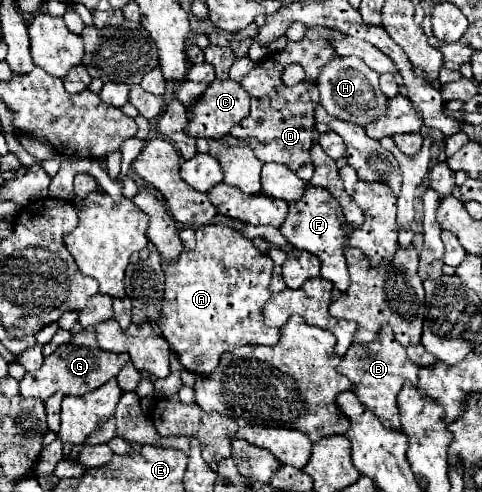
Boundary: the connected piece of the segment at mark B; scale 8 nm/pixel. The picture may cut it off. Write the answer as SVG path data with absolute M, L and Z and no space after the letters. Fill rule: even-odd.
M388 325L380 331L378 341L364 343L364 345L352 343L344 355L344 361L338 365L338 371L342 375L346 375L352 383L356 383L356 389L354 389L356 395L360 397L360 401L364 405L368 405L368 409L372 409L380 417L384 427L388 427L392 431L402 431L396 397L398 397L398 393L406 381L416 385L420 367L414 365L406 357L406 349L396 341L396 337Z

